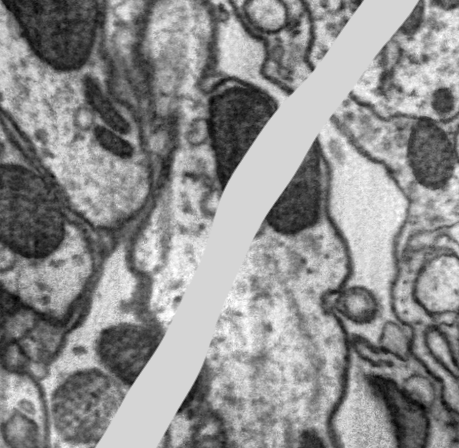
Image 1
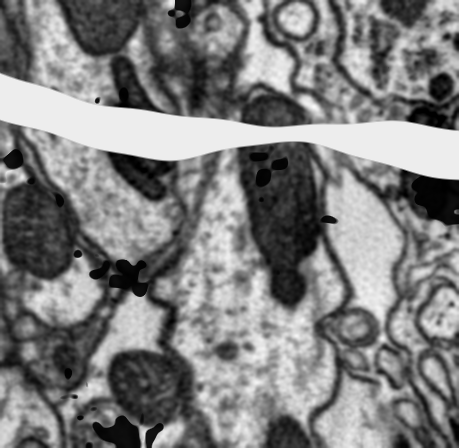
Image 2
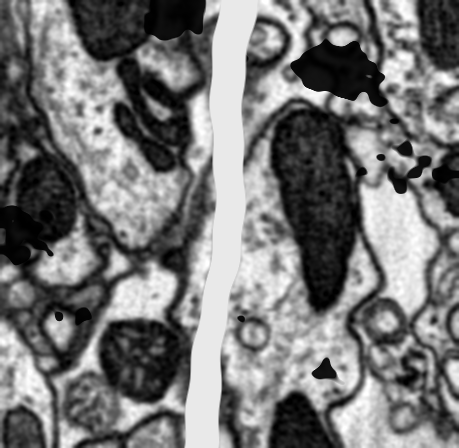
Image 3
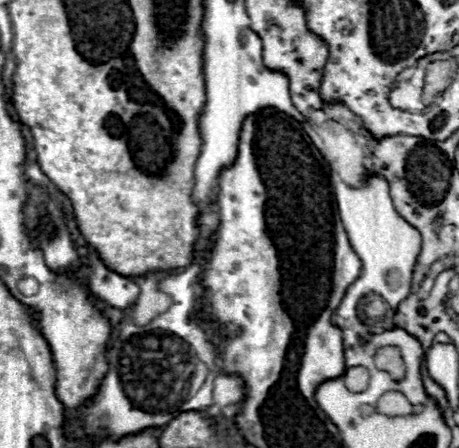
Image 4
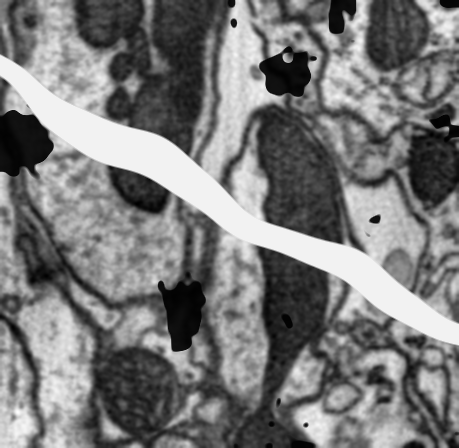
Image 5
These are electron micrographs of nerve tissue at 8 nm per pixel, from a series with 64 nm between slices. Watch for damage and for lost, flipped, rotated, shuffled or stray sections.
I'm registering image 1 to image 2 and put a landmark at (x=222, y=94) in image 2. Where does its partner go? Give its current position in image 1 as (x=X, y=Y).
(x=189, y=93)

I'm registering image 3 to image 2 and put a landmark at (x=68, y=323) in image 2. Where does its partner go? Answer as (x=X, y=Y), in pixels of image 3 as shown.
(x=64, y=290)

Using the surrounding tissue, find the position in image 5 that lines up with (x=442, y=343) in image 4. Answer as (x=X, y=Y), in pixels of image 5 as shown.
(x=431, y=357)

